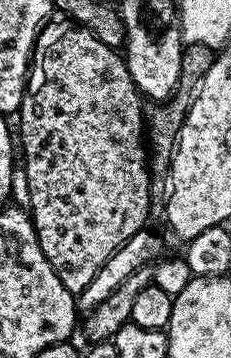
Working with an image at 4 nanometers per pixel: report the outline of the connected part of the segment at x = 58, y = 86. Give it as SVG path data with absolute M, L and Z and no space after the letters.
M48 20L47 24L40 29L39 37L35 40L35 51L27 74L27 91L23 94L23 102L17 114L17 120L19 120L17 141L21 146L21 166L25 169L29 183L29 199L31 200L29 212L31 221L35 224L35 234L39 240L39 246L45 259L49 259L49 267L53 267L53 271L57 271L57 279L61 279L61 283L65 283L65 287L70 293L78 295L81 291L85 291L85 287L89 287L89 283L93 283L93 275L97 275L97 271L101 271L101 267L105 267L105 259L109 259L109 255L113 255L113 251L117 251L117 247L121 247L121 243L133 239L133 235L137 235L137 231L148 224L151 205L151 170L149 168L149 149L145 144L145 105L141 100L139 90L136 89L133 79L129 75L126 60L116 50L101 43L101 39L94 37L90 31L76 25L74 20L55 20Z

